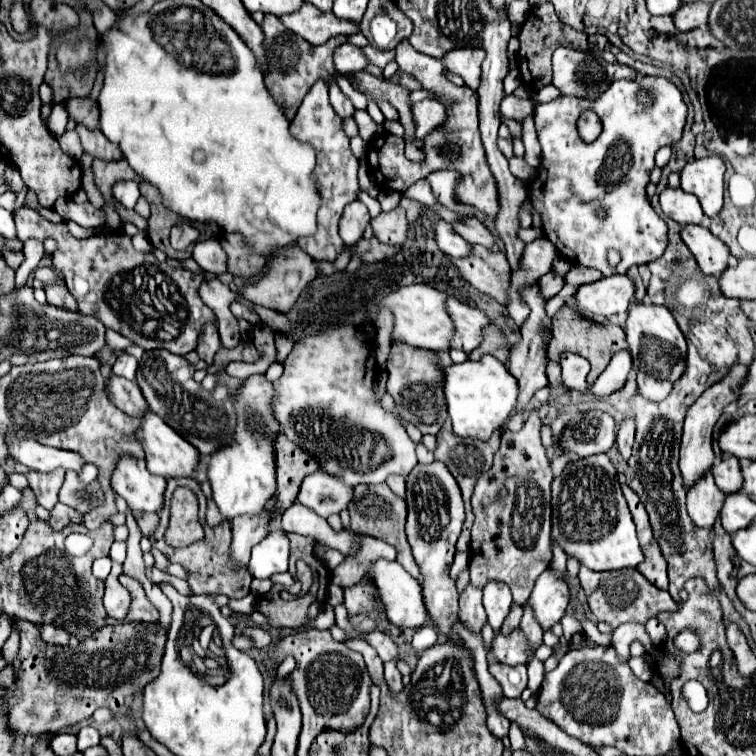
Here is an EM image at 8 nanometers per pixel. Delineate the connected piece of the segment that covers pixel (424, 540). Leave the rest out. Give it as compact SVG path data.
M442 461L418 463L406 477L406 503L408 503L406 535L414 559L424 577L422 585L424 603L428 607L430 619L436 625L436 631L452 639L454 637L452 623L458 619L458 593L456 583L450 579L448 571L454 561L454 545L460 537L464 523L464 503L460 487Z

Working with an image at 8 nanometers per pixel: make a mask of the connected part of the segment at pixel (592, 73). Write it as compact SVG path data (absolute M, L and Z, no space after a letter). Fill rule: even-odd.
M558 47L554 51L552 69L552 84L560 89L562 95L576 95L576 97L588 97L588 99L594 99L596 95L606 91L612 79L636 79L636 71L632 67L624 67L620 63L606 63L598 57L586 55L570 47Z

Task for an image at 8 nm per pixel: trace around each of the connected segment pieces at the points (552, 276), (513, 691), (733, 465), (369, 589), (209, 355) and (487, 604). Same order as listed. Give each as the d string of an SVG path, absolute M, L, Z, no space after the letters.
M550 271L550 273L546 273L544 277L538 279L538 285L540 285L540 293L546 299L550 299L550 297L554 297L564 287L564 277L554 273L554 271Z
M494 663L494 665L490 665L490 673L502 685L504 697L520 697L522 691L526 689L528 677L526 677L524 665L510 667L510 665L504 665L504 663Z
M724 455L720 463L716 463L712 467L716 485L724 491L724 493L736 493L742 489L742 471L740 471L740 461L734 455Z
M362 579L360 583L344 589L344 605L350 615L358 613L376 613L376 599L378 589L372 579Z
M206 323L204 331L198 337L198 347L196 353L200 355L200 359L204 359L208 365L212 365L212 359L216 355L216 351L220 349L220 335L218 335L218 327L214 323Z
M488 583L484 587L484 609L488 613L488 623L494 631L498 631L508 617L512 607L512 593L504 583Z

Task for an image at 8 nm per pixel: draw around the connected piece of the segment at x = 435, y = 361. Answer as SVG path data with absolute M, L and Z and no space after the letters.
M392 341L386 369L388 369L388 393L394 397L400 409L400 417L416 425L422 433L436 435L448 417L444 397L444 371L438 353L410 347L404 341Z

